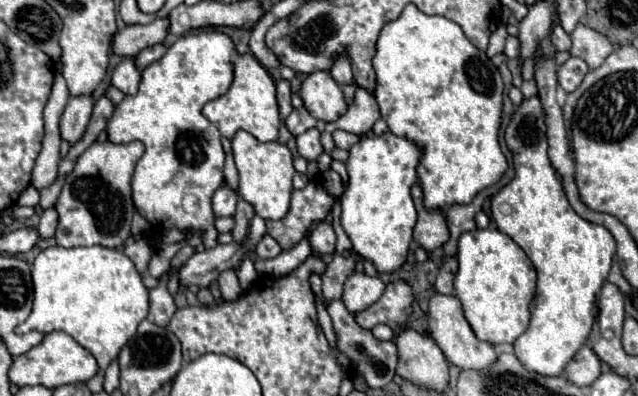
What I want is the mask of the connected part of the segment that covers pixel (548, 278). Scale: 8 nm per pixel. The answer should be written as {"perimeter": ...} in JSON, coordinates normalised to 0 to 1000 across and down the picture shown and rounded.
{"perimeter":[[[842,242],[820,253],[820,263],[804,283],[804,298],[792,328],[792,354],[807,404],[807,444],[804,455],[782,480],[770,505],[770,540],[779,576],[801,596],[820,636],[829,646],[842,682],[842,727],[835,763],[829,773],[832,808],[826,833],[804,864],[807,899],[820,919],[823,934],[848,944],[848,949],[879,949],[889,914],[898,909],[904,884],[917,869],[926,823],[936,803],[936,747],[951,707],[958,682],[958,657],[964,641],[964,606],[958,586],[939,566],[926,566],[914,556],[889,510],[879,455],[857,399],[857,343],[854,343],[854,293]]]}

